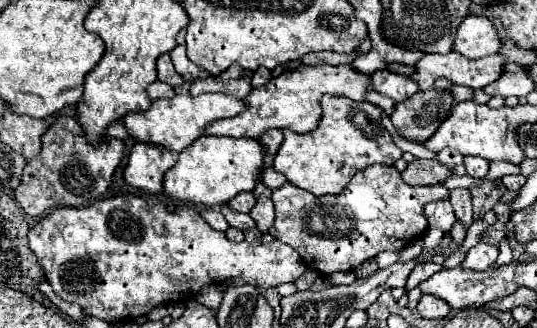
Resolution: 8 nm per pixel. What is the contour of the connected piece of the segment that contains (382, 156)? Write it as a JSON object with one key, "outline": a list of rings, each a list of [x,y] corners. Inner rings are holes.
{"outline":[[[324,96],[322,120],[318,130],[310,134],[297,134],[283,130],[284,142],[274,156],[274,170],[284,174],[294,186],[312,192],[314,196],[340,194],[350,178],[366,170],[370,164],[392,166],[402,158],[402,150],[392,142],[386,128],[380,128],[382,110],[370,102],[354,102],[350,98]]]}

